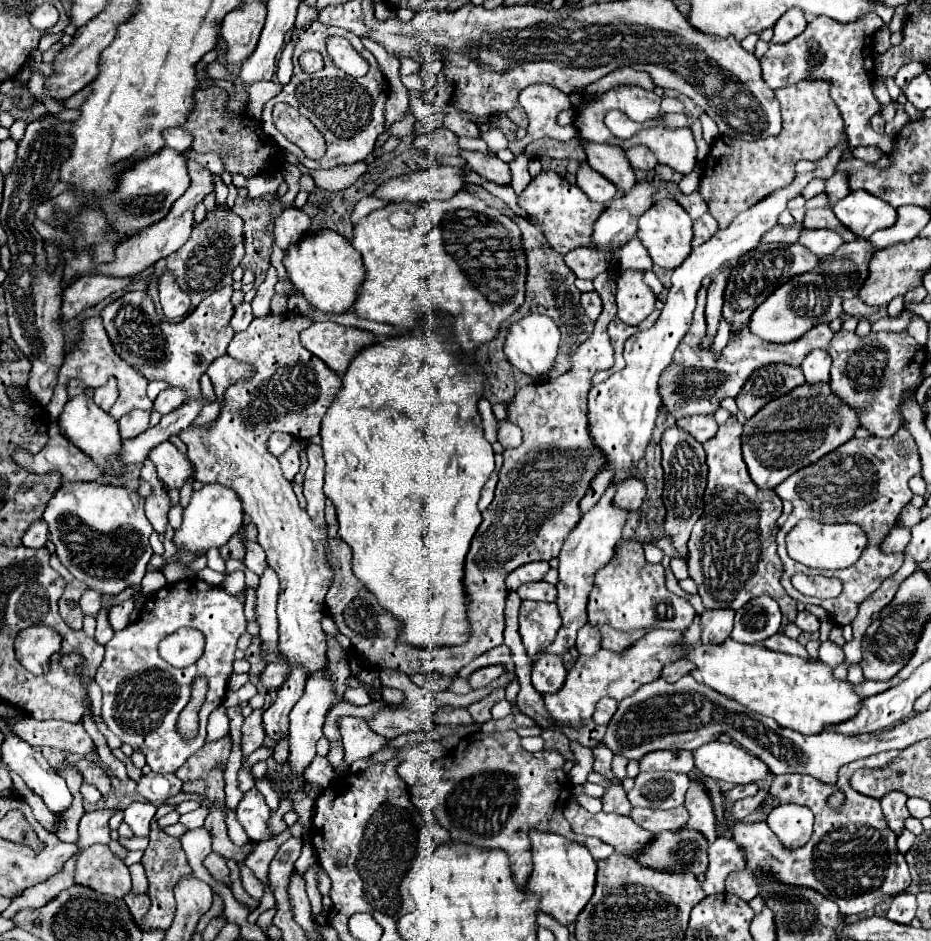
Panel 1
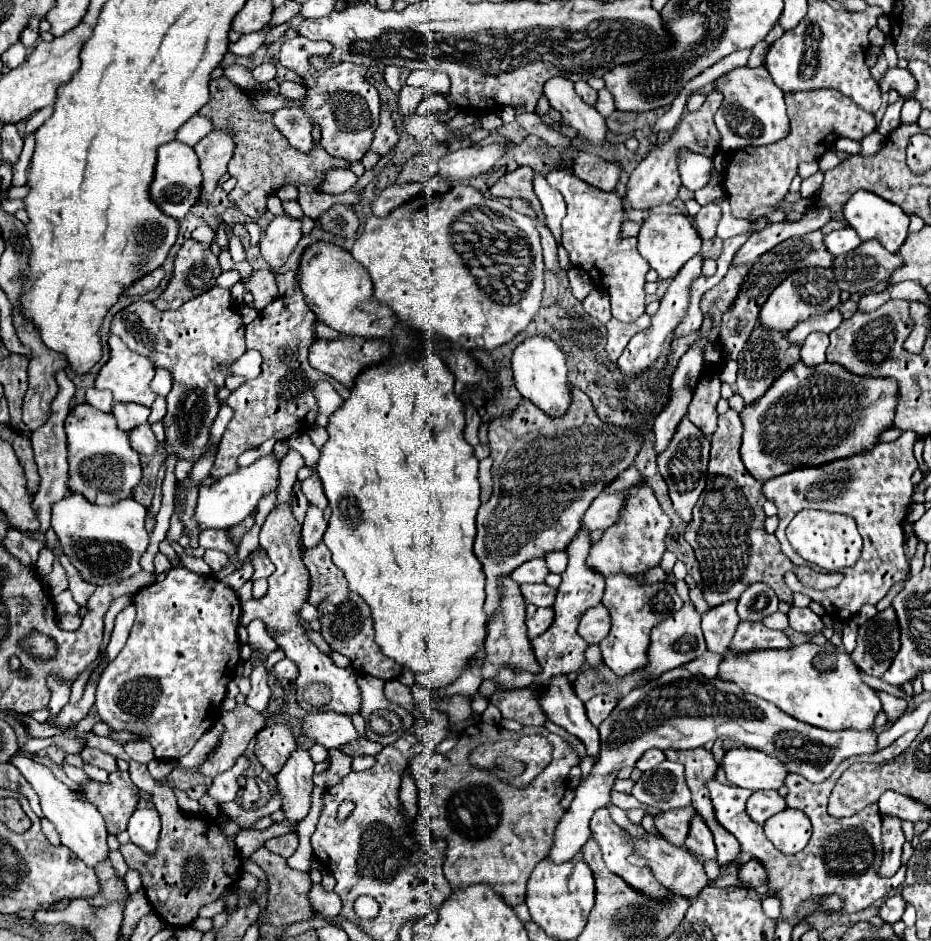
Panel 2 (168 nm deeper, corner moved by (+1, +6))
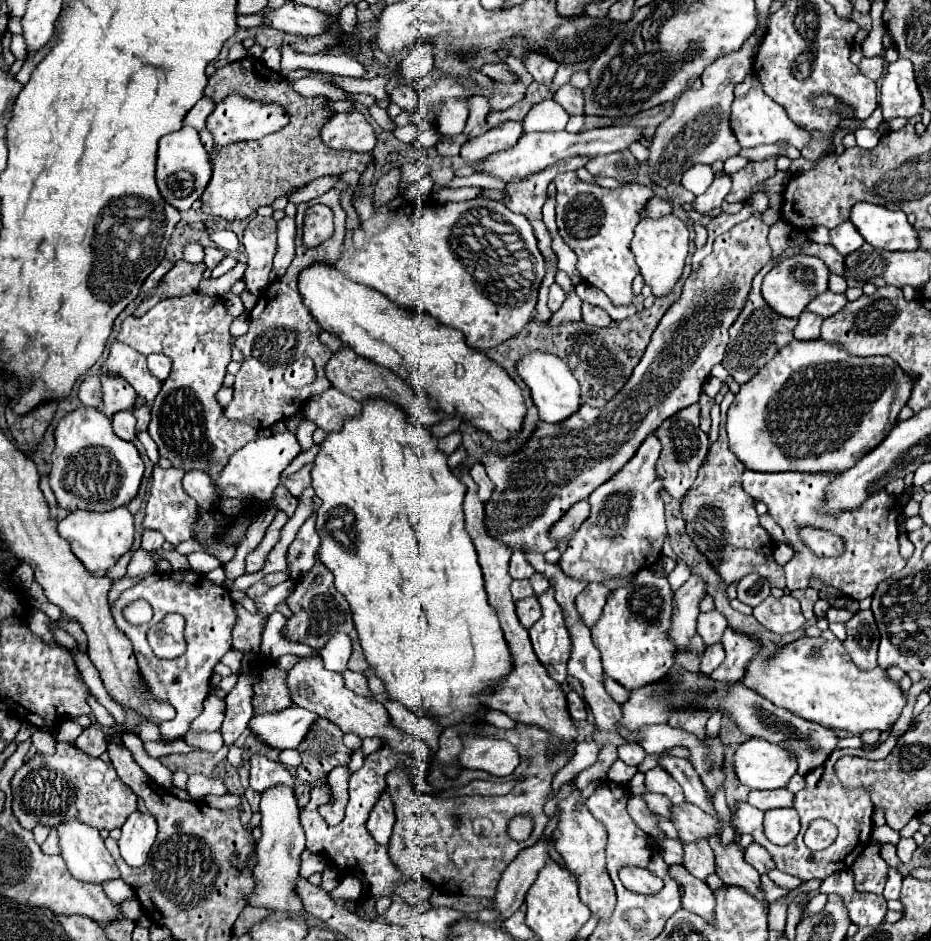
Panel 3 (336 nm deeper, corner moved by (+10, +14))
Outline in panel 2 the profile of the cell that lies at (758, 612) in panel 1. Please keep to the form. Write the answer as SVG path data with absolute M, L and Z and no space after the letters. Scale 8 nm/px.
M753 584L741 594L737 612L743 622L761 622L765 616L777 612L777 604L779 600L767 584Z

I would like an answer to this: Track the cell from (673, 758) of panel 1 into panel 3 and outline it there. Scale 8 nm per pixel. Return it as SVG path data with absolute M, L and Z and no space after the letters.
M620 744L618 746L618 758L630 766L638 766L644 760L646 752L638 744Z

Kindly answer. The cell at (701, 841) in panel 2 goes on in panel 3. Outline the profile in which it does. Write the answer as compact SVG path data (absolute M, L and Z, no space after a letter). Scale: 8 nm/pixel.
M700 840L696 844L684 844L684 866L692 876L706 882L706 878L716 870L714 850L710 848L710 844L706 840Z

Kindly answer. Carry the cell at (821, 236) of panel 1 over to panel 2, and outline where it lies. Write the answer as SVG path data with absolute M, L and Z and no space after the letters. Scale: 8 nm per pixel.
M846 227L841 230L833 230L831 234L825 234L823 242L831 254L839 256L857 248L862 241L853 228Z

